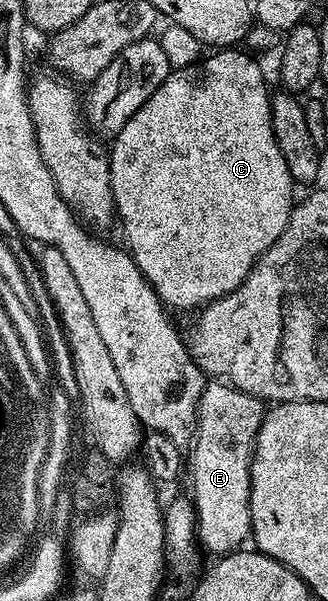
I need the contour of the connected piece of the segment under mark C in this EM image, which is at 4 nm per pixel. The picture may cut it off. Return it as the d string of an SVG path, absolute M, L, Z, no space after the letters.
M217 49L206 57L202 63L193 63L190 67L170 70L169 76L147 97L147 101L137 110L135 117L123 125L123 129L112 136L109 152L109 176L113 186L113 205L116 218L121 219L125 230L127 250L133 256L135 265L143 277L153 286L153 291L166 308L193 307L200 308L213 299L223 297L236 289L251 273L261 254L269 248L283 233L289 215L295 206L293 190L295 184L291 173L287 173L287 161L279 153L279 144L275 141L275 129L271 129L271 87L265 84L265 75L261 67L252 59L252 54L241 49Z

